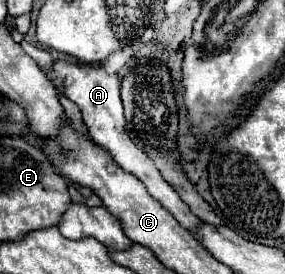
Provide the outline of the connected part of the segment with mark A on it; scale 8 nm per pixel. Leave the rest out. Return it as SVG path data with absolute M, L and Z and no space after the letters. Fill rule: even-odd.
M55 62L53 64L53 80L63 82L65 86L65 96L69 100L73 100L81 114L83 114L83 122L89 130L89 136L103 146L105 150L111 152L111 156L115 158L115 162L125 168L125 172L135 174L149 190L149 194L159 200L179 222L183 228L187 228L189 232L197 232L197 228L203 224L197 216L193 216L193 212L189 210L189 206L177 196L177 190L169 186L169 182L163 180L161 172L157 172L157 166L153 164L153 160L149 160L149 156L145 156L145 152L141 148L137 148L137 144L133 144L133 140L129 140L129 134L125 132L125 114L123 114L123 104L119 98L119 80L117 76L109 76L105 74L103 66L93 68L93 66L79 66L79 64L67 64L67 62Z

